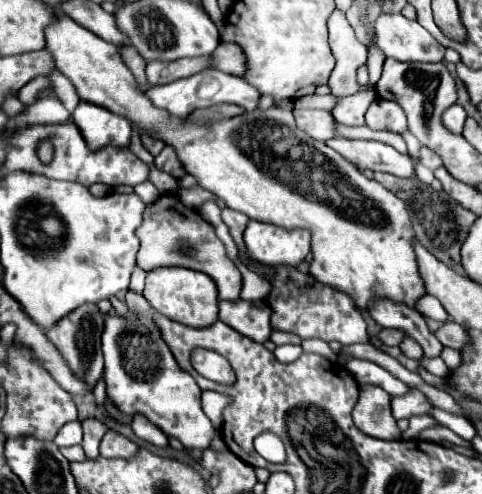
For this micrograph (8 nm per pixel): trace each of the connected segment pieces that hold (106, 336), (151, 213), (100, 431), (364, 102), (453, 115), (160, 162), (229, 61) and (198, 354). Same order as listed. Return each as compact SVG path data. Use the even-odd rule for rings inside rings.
M152 310L142 314L126 312L124 316L108 314L104 318L102 352L106 362L106 394L122 414L130 418L134 414L146 416L148 422L160 428L168 438L178 438L188 450L208 448L210 438L214 438L216 434L216 428L202 410L202 390L198 388L196 380L176 364L168 344L160 334L158 324L154 322Z
M164 194L154 204L146 206L144 222L138 228L140 250L138 264L148 272L160 266L182 266L198 272L206 272L218 286L222 300L236 300L242 290L242 274L236 264L226 256L224 244L214 234L212 224L202 220L196 210L186 208L178 196Z
M84 420L82 422L82 428L84 428L84 442L82 442L82 448L86 452L86 456L90 460L96 460L100 456L98 452L98 446L100 446L100 440L102 436L106 434L106 424L102 424L100 420Z
M374 88L346 96L334 108L334 120L344 126L364 126L364 114L374 100L376 100Z
M452 104L444 114L442 114L442 124L454 132L454 134L460 134L462 132L462 126L464 126L464 120L466 120L466 112L460 104Z
M166 146L158 156L156 156L156 166L160 168L160 170L164 170L164 172L168 172L170 176L174 176L176 180L178 178L182 178L186 172L182 170L182 164L178 162L178 158L176 158L176 154L174 154L174 150L170 150L170 146Z
M220 44L220 48L212 56L210 66L216 70L222 70L222 72L242 76L244 74L244 58L242 58L240 48L234 44Z
M196 348L192 352L190 360L192 360L192 366L196 368L196 372L208 380L214 380L220 384L234 384L236 382L236 376L234 376L230 362L212 350Z

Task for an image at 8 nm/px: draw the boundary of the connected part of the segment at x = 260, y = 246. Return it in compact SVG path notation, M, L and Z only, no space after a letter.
M258 220L248 222L244 230L244 242L254 260L270 266L298 266L310 252L308 230L286 230L282 226Z

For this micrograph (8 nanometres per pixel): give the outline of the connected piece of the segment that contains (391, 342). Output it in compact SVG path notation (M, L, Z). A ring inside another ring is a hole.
M380 330L380 334L378 334L378 338L380 338L380 342L382 344L386 344L386 346L396 346L396 344L400 344L402 340L404 340L404 332L402 330Z

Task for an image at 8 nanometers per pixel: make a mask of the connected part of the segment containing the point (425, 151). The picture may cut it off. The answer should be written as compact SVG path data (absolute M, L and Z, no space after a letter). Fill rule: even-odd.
M420 148L420 164L424 164L424 166L428 166L430 170L434 170L434 168L438 168L438 166L442 166L442 160L438 158L438 154L434 154L430 148Z

